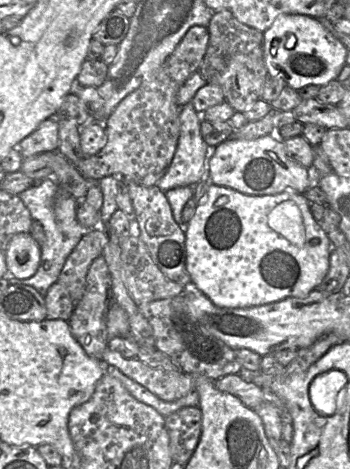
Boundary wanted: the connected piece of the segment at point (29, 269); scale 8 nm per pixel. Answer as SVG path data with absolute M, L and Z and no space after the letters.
M30 233L15 234L4 251L8 272L17 279L32 277L41 262L41 246Z

